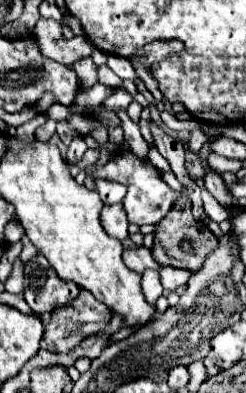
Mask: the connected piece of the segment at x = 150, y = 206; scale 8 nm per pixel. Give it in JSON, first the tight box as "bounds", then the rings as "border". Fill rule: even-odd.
{"bounds":[87,150,181,226],"border":[[[115,150],[109,158],[109,162],[101,168],[87,166],[87,172],[93,174],[95,180],[111,180],[127,186],[127,194],[123,198],[123,208],[127,212],[129,222],[135,222],[139,226],[143,224],[159,224],[161,218],[167,216],[167,212],[173,210],[173,204],[177,198],[181,198],[181,192],[175,192],[167,186],[167,182],[161,178],[161,170],[157,170],[149,160],[141,160],[131,150]]]}

